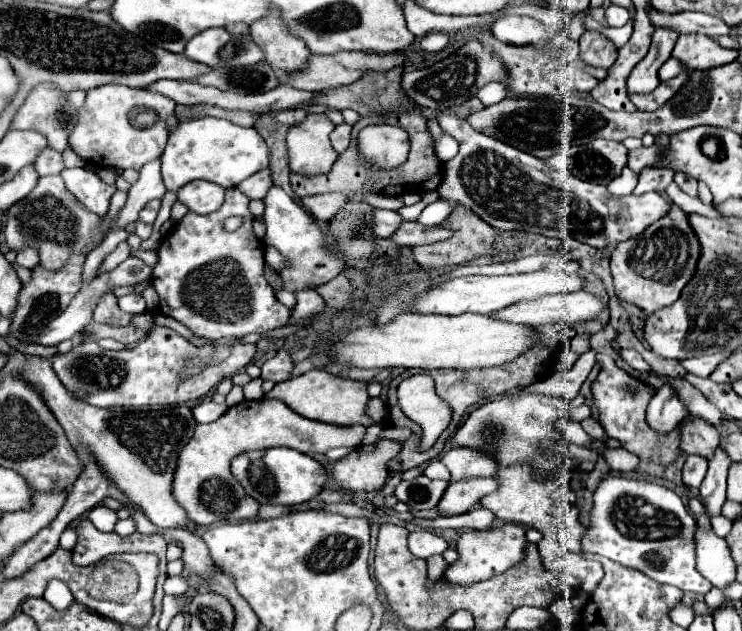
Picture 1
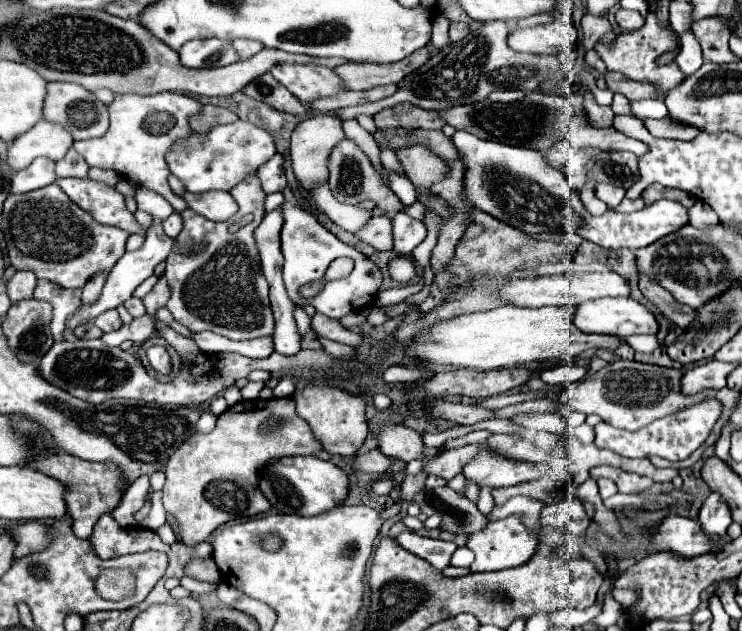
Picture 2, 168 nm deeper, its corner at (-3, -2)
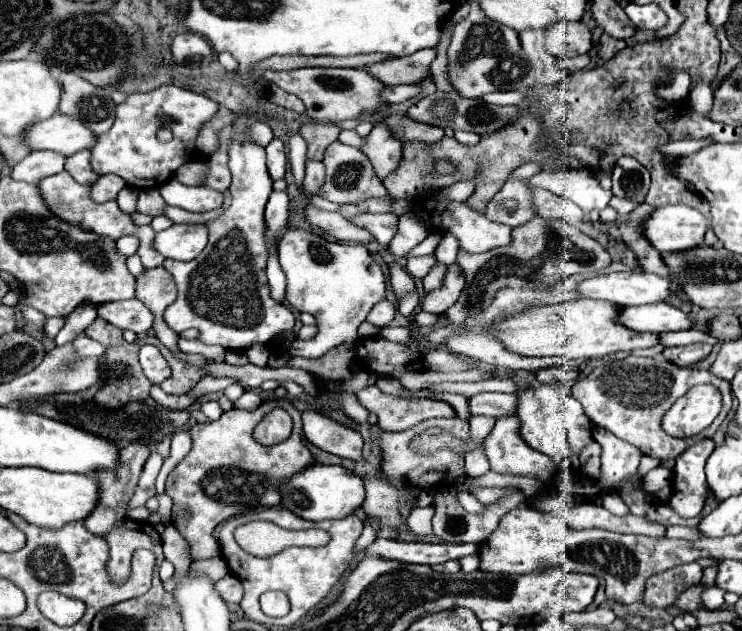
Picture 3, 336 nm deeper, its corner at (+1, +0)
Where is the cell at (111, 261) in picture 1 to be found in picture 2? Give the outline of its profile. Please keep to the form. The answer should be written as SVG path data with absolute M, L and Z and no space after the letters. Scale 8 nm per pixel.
M99 273L99 275L95 275L85 287L83 287L83 295L81 295L81 299L83 299L83 303L91 303L91 301L97 301L97 297L101 295L101 289L103 289L103 285L105 285L105 275L103 273Z

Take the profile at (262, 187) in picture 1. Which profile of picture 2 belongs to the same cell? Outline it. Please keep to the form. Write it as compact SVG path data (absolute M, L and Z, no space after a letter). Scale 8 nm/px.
M275 153L267 163L263 163L259 167L259 179L261 179L261 185L263 185L265 193L275 193L275 191L283 191L285 189L287 179L285 179L283 163L285 163L283 155Z

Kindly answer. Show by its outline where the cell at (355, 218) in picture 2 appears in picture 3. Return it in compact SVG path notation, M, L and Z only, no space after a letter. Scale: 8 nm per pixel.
M307 161L301 189L309 195L317 195L319 187L323 187L323 171L325 171L325 165L321 161Z

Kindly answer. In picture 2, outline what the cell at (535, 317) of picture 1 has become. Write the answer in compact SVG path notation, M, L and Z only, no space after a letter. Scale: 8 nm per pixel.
M605 297L599 301L577 305L577 309L579 313L575 313L575 325L587 333L611 333L615 337L625 337L625 335L639 335L639 333L655 335L659 331L653 311L631 297L611 297L611 299Z

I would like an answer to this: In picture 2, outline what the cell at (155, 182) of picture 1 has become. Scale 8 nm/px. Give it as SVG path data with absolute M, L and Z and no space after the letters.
M57 183L21 195L11 193L3 201L1 229L7 243L7 255L11 267L15 267L17 271L21 269L33 271L37 279L47 279L67 289L81 289L95 273L109 273L113 265L123 257L125 241L129 237L129 233L123 233L121 229L95 223L89 213L83 213L83 209L79 209L75 203L69 201L69 197L59 189Z

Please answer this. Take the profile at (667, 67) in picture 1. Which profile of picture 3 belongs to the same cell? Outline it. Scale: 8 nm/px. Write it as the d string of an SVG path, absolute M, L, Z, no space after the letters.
M697 79L697 84L690 93L689 105L704 117L711 110L713 105L712 90L709 83L703 79Z

